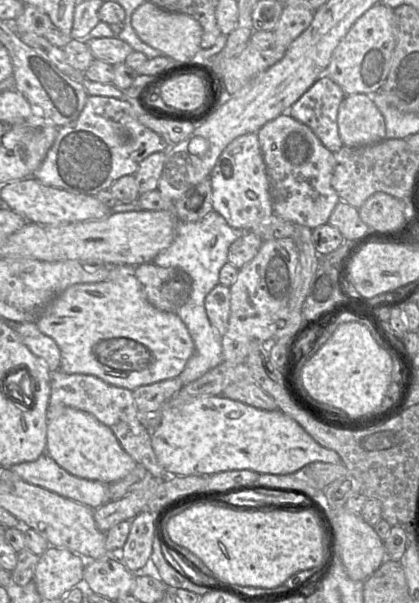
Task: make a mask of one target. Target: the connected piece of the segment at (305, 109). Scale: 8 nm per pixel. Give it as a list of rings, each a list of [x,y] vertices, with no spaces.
[[[322,75],[290,107],[287,113],[295,120],[307,125],[322,144],[332,153],[343,146],[339,136],[338,109],[346,94],[327,75]]]

